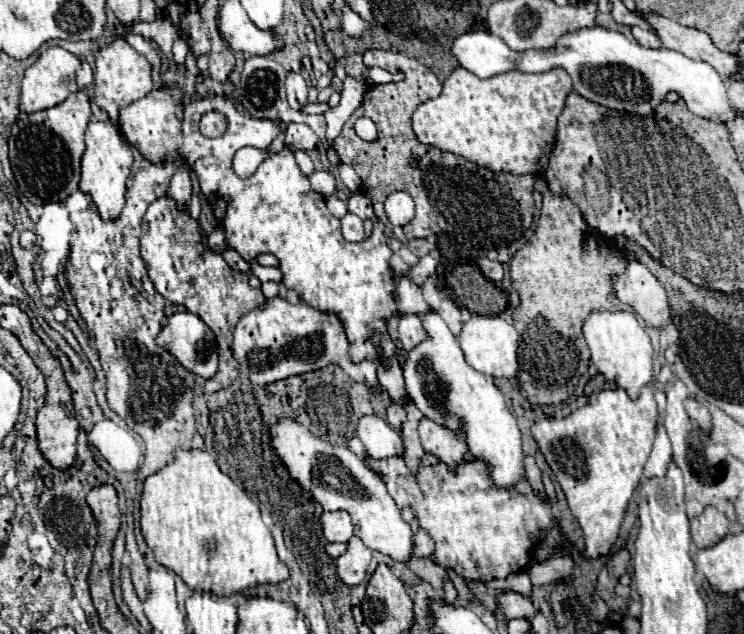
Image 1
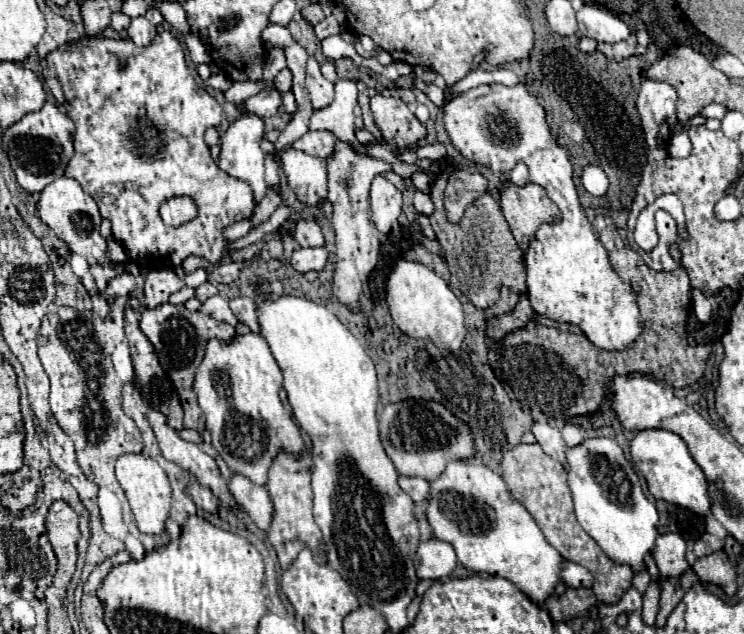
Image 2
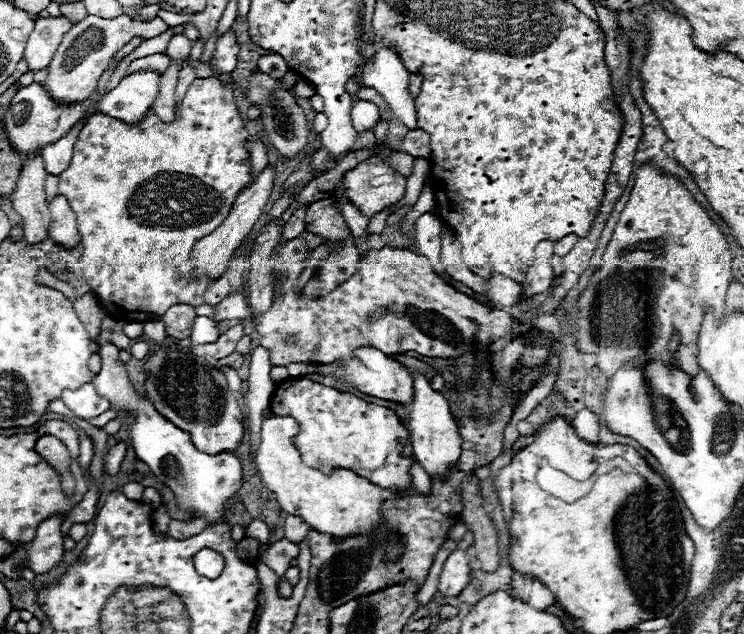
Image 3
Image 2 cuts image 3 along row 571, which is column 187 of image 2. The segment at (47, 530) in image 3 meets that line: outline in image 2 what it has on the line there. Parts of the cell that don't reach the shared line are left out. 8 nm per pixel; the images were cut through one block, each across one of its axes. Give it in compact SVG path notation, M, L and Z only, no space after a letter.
M184 34L184 44L186 44L186 48L188 48L190 58L192 58L194 64L212 62L212 56L210 56L210 52L208 52L208 46L206 46L200 38L196 38L196 36L192 36L192 34Z

